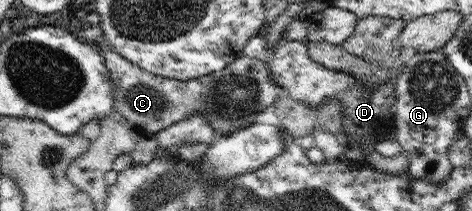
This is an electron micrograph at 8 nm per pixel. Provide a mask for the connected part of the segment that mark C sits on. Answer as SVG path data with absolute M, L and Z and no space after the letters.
M115 51L101 53L114 85L114 108L132 123L141 135L157 134L169 126L193 116L205 114L209 124L223 136L253 126L255 116L279 98L269 78L269 68L257 59L240 55L222 72L189 81L173 80L141 70Z

